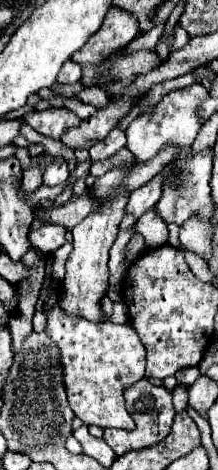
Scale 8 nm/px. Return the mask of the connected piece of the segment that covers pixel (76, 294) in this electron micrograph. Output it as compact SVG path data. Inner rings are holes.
M112 169L108 171L104 177L100 177L94 183L94 193L98 197L108 197L108 195L116 195L118 199L114 199L110 205L102 205L102 209L98 209L94 215L86 217L86 221L82 221L82 225L76 225L72 229L72 237L74 237L74 249L70 253L70 259L66 263L66 277L64 277L64 295L62 295L62 309L66 313L80 313L82 317L86 317L88 321L98 321L100 319L100 297L106 293L108 289L108 251L116 239L118 233L118 225L126 213L126 193L118 191L124 175L128 173L128 169Z

